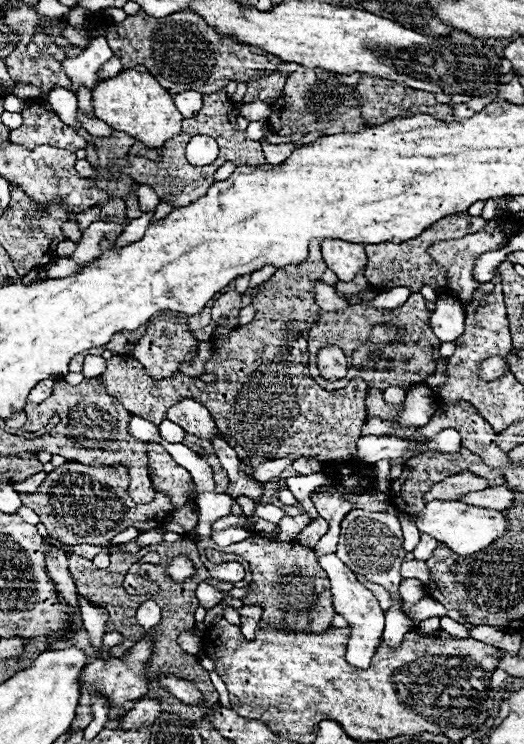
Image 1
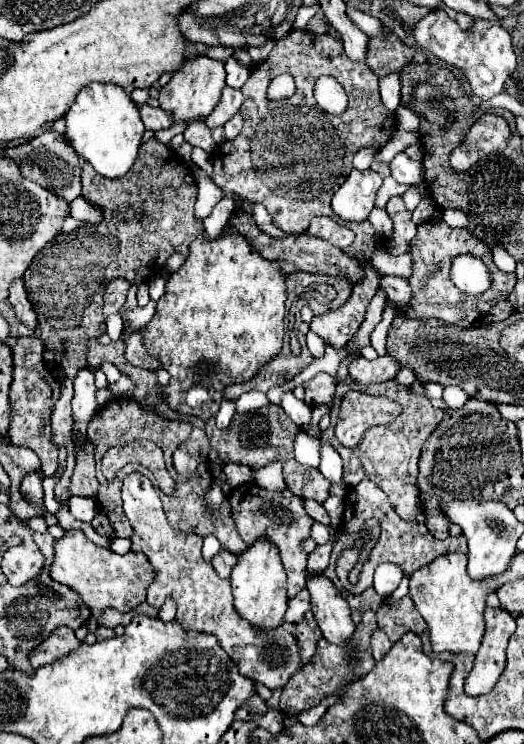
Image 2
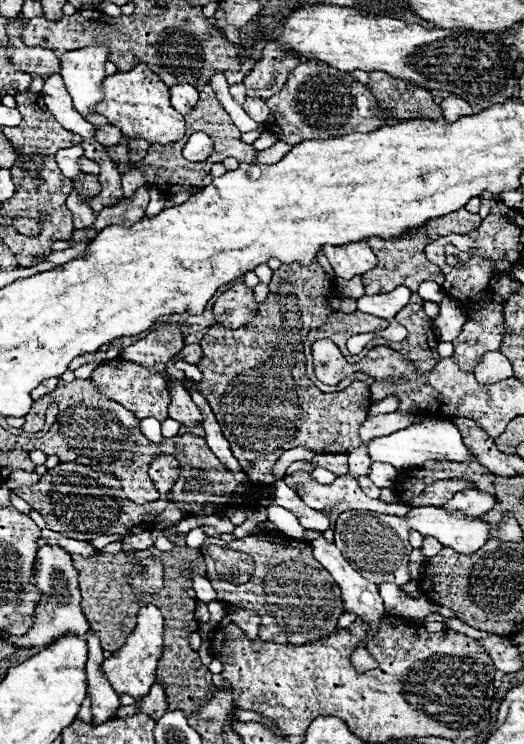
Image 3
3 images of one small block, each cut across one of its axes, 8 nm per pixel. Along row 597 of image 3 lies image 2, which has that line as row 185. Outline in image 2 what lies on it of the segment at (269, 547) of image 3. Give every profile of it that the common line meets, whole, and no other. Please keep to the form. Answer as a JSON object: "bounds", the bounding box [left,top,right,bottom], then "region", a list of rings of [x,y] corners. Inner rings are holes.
{"bounds":[212,30,396,234],"region":[[[306,30],[292,32],[292,36],[280,40],[268,54],[268,58],[252,68],[250,78],[242,86],[242,94],[244,94],[244,104],[240,108],[240,114],[244,118],[244,128],[232,142],[222,142],[212,152],[212,162],[214,162],[212,180],[222,192],[236,192],[252,202],[264,204],[268,214],[272,216],[272,222],[288,234],[304,234],[314,216],[334,218],[330,200],[338,190],[338,186],[342,186],[342,182],[346,180],[346,174],[350,174],[354,154],[366,146],[378,146],[378,148],[384,146],[390,138],[390,128],[396,122],[394,114],[388,112],[380,100],[378,76],[366,64],[350,62],[342,50],[342,42],[334,40],[328,34],[322,34],[318,36],[316,42],[310,42]],[[284,72],[294,76],[296,92],[294,96],[284,100],[270,100],[268,98],[270,80],[276,74],[284,74]],[[322,74],[334,76],[348,94],[348,108],[340,116],[332,116],[324,112],[312,96],[314,82]]]}

